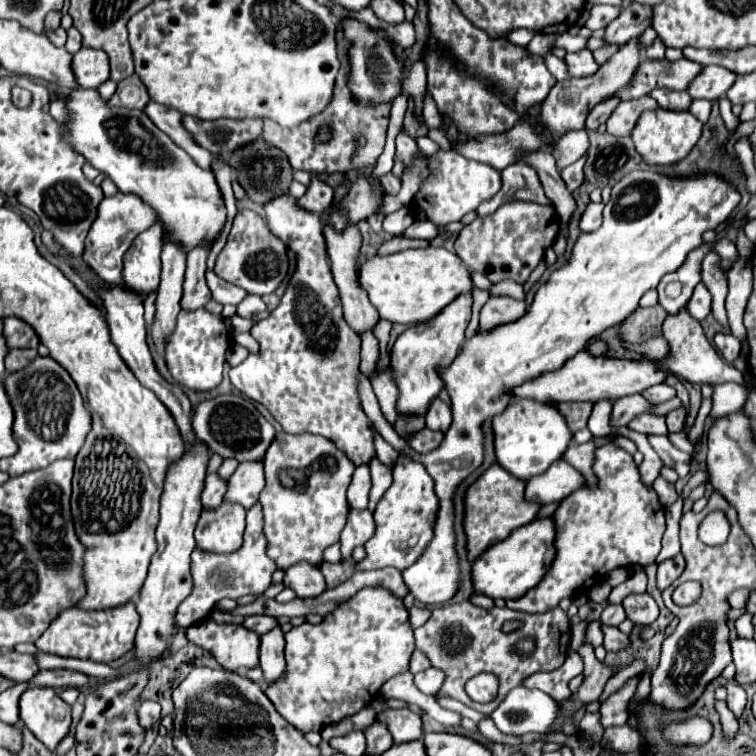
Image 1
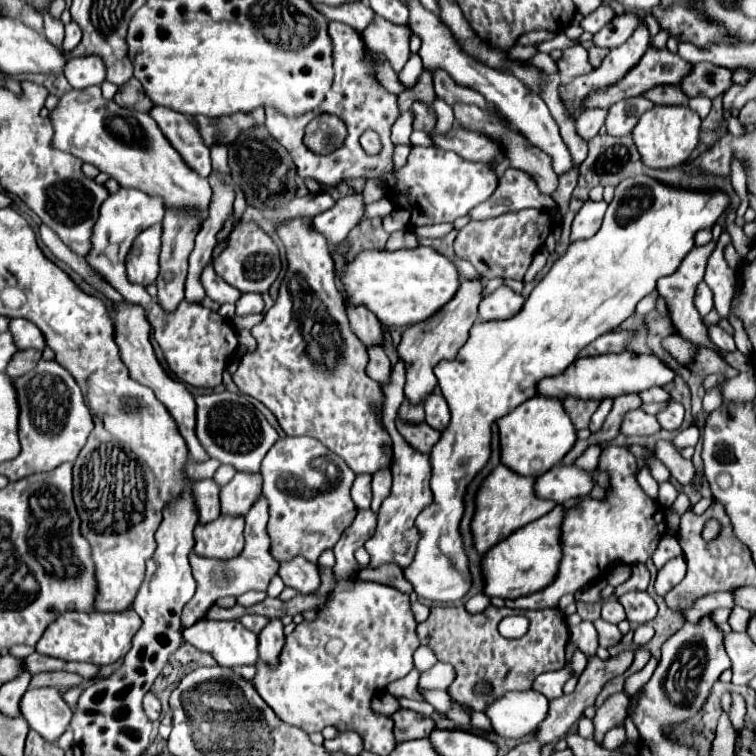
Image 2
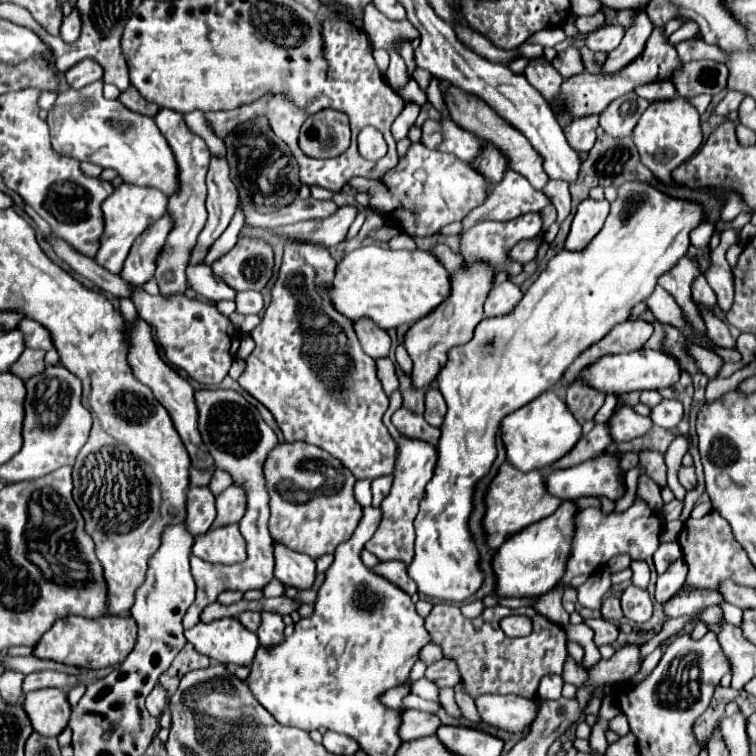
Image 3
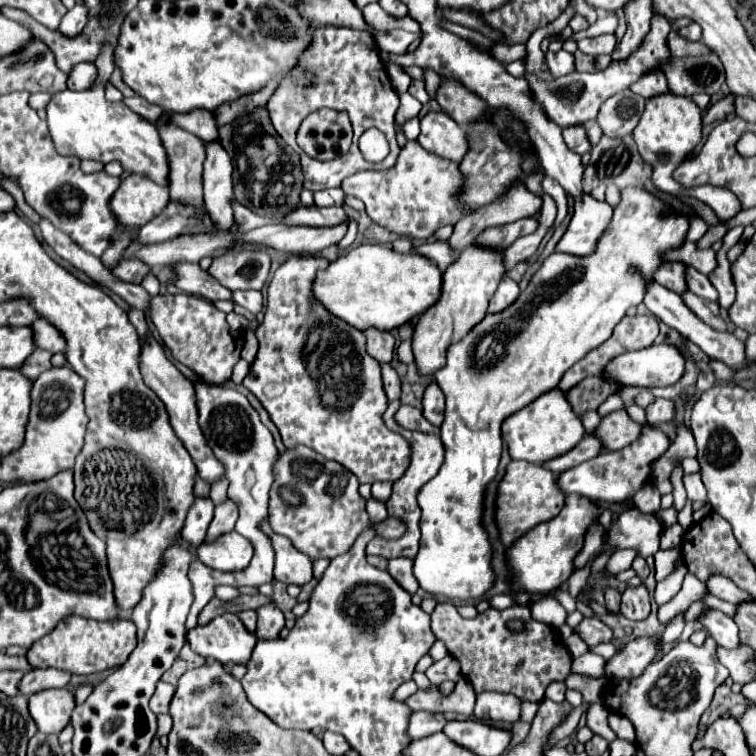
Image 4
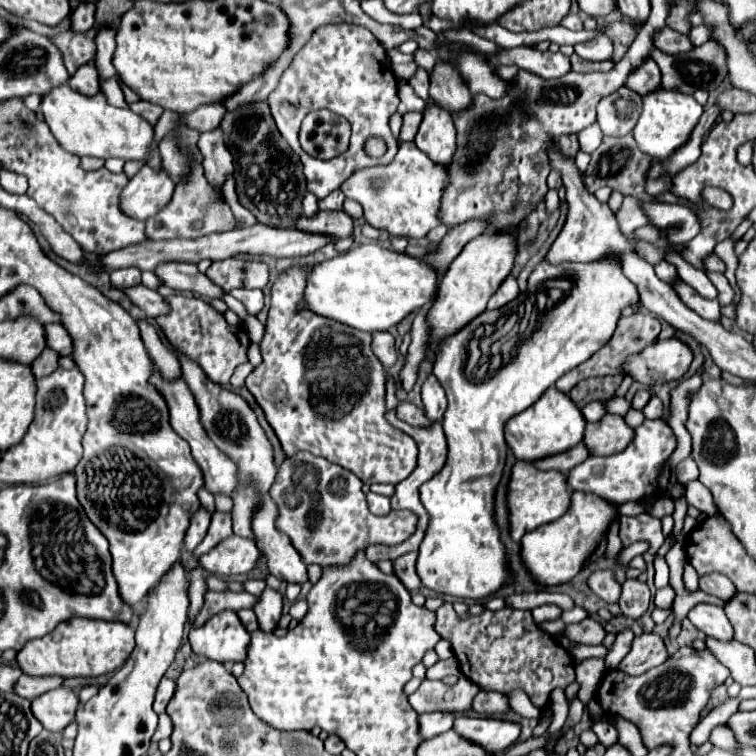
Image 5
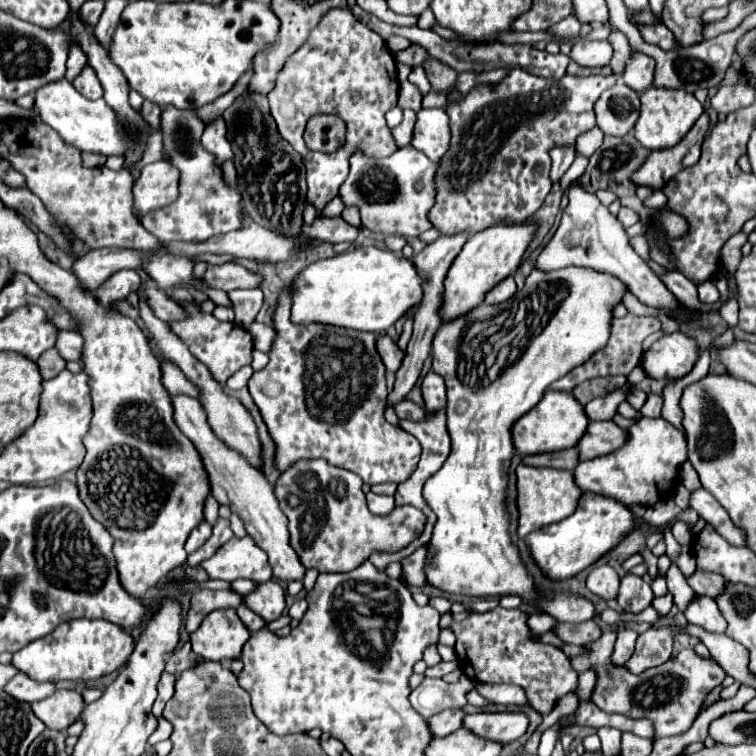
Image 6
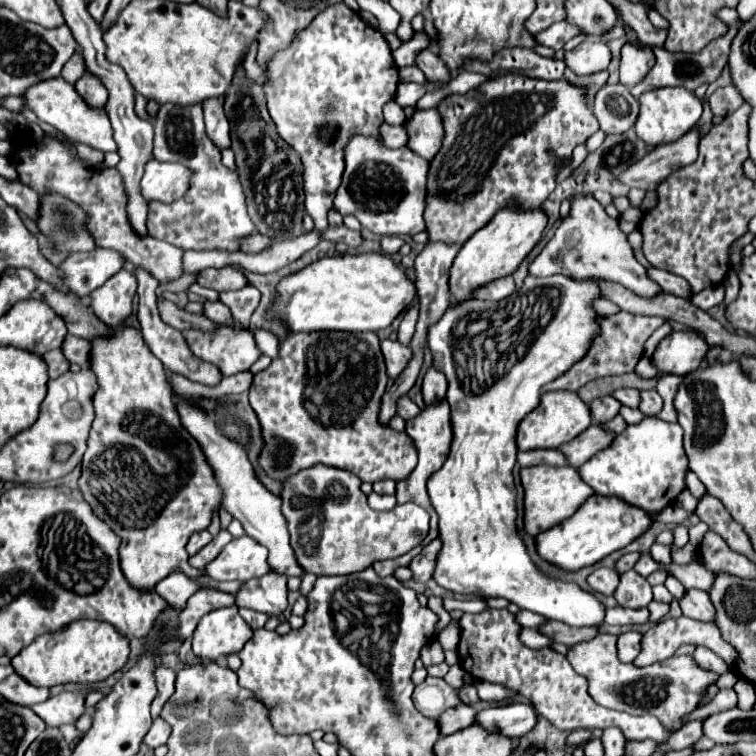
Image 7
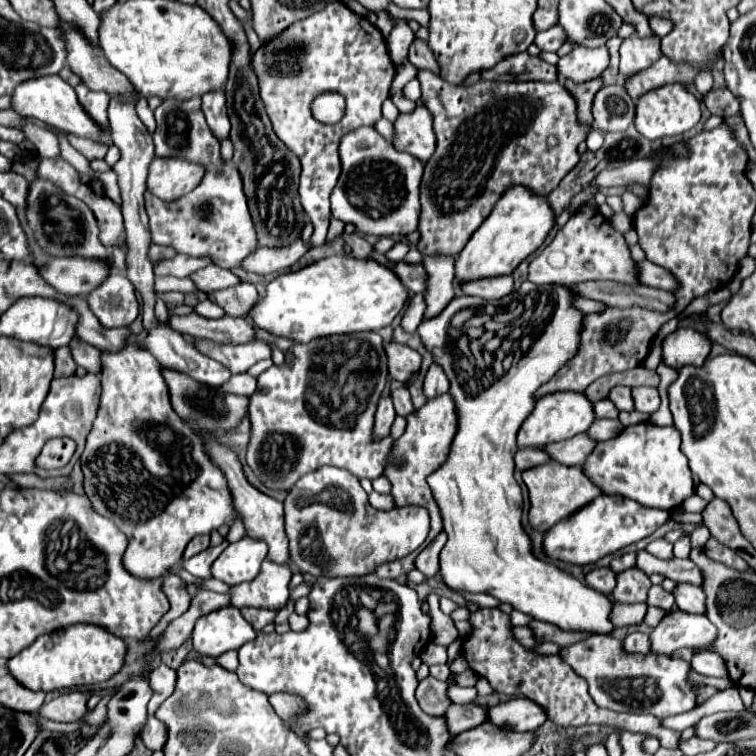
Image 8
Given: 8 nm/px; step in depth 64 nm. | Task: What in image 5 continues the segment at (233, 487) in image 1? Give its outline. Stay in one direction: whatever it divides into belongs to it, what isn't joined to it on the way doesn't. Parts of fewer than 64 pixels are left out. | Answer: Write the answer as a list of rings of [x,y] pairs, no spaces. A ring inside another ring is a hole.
[[[214,512],[212,514],[212,524],[208,528],[206,538],[196,546],[194,554],[202,556],[204,552],[208,552],[212,546],[216,546],[218,542],[222,542],[224,538],[228,538],[232,534],[232,516],[230,512]]]

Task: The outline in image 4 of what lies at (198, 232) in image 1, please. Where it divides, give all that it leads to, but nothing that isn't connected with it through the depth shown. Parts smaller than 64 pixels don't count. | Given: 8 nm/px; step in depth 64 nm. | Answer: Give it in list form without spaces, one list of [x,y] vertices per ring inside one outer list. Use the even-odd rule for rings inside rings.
[[[104,48],[96,64],[98,64],[98,78],[90,86],[90,90],[74,92],[66,88],[60,94],[54,94],[50,104],[46,106],[48,114],[46,120],[54,148],[62,156],[76,156],[80,160],[98,160],[104,164],[116,160],[122,164],[126,172],[150,178],[160,186],[168,186],[170,164],[162,140],[156,132],[156,124],[132,112],[124,102],[108,102],[104,98],[104,86],[114,70],[112,48]]]

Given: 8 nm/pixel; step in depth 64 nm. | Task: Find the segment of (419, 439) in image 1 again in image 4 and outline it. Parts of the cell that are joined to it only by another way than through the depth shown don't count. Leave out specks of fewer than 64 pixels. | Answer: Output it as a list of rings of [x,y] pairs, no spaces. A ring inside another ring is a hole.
[[[400,406],[400,410],[394,414],[394,420],[406,430],[418,430],[424,434],[440,434],[440,428],[426,422],[426,418],[422,416],[422,410],[414,406]]]

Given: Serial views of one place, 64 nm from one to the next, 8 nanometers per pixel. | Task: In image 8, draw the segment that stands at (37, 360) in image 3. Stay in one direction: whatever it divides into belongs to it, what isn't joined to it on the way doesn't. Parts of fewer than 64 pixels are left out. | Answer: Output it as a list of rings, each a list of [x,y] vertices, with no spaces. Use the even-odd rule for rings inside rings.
[[[62,346],[54,352],[54,378],[62,378],[62,376],[70,376],[74,374],[76,364],[70,358],[70,350],[68,346]]]

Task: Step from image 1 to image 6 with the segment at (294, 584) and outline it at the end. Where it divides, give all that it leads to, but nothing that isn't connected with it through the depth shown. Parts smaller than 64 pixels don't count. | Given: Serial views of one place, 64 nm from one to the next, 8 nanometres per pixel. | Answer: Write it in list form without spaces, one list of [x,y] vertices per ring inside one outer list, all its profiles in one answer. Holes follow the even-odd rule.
[[[184,394],[170,396],[170,398],[172,398],[172,406],[174,406],[176,426],[194,444],[194,448],[198,450],[198,454],[204,462],[204,468],[206,468],[208,480],[210,480],[210,494],[218,502],[228,504],[232,508],[232,512],[242,516],[252,540],[268,554],[268,564],[272,566],[274,578],[284,580],[284,582],[302,580],[306,568],[302,566],[302,562],[298,562],[298,554],[294,554],[294,548],[290,546],[288,530],[286,530],[286,516],[282,514],[278,500],[274,498],[272,484],[264,478],[264,474],[260,470],[254,470],[238,452],[222,446],[222,442],[218,442],[218,438],[214,438],[214,432],[210,430],[210,426],[206,422],[204,408],[196,398],[190,398]]]

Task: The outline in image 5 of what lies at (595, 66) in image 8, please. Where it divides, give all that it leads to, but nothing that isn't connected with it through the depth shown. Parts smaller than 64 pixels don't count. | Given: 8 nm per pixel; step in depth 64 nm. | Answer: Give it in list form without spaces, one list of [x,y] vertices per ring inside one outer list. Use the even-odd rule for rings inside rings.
[[[600,34],[598,38],[584,40],[574,46],[576,54],[586,60],[604,60],[612,56],[612,40],[606,34]]]

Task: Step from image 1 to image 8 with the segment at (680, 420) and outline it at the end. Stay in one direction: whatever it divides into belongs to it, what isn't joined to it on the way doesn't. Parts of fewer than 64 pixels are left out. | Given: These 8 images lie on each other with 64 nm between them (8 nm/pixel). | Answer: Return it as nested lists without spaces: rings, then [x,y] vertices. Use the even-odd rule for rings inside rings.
[[[632,388],[632,394],[634,394],[634,408],[640,410],[640,412],[646,412],[646,414],[652,414],[658,410],[660,406],[660,396],[658,396],[658,390],[656,388]]]

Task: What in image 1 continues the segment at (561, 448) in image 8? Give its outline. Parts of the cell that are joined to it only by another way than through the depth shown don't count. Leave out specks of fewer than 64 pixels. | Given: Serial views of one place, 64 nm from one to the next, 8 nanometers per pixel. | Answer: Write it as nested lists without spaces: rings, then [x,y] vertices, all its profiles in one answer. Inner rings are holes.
[[[640,414],[638,418],[634,418],[630,424],[628,424],[632,430],[636,432],[642,432],[642,434],[668,434],[668,428],[666,428],[666,416],[660,416],[660,414]]]

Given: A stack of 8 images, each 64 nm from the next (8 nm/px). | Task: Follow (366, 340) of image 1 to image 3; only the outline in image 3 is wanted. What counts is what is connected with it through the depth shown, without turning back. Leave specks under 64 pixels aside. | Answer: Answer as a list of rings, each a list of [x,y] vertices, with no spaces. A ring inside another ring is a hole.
[[[390,358],[376,360],[376,376],[382,382],[386,394],[392,394],[398,388],[398,376],[394,372],[394,364],[390,362]]]

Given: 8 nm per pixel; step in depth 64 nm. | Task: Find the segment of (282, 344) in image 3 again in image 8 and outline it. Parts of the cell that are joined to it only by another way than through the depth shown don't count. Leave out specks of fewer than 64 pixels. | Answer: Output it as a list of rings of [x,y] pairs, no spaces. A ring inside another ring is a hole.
[[[378,332],[334,334],[328,338],[314,338],[308,344],[290,346],[284,364],[274,364],[262,372],[258,376],[256,392],[250,396],[248,410],[252,440],[248,444],[246,464],[268,488],[274,490],[290,490],[302,474],[308,474],[324,464],[344,468],[358,478],[380,478],[386,472],[396,442],[392,436],[384,436],[382,440],[374,438],[374,414],[386,386],[386,378],[386,354]]]

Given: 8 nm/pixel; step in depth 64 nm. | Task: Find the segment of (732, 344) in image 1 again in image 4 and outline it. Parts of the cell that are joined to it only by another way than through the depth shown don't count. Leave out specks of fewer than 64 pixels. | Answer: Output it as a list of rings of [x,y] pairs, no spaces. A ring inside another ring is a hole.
[[[686,292],[684,296],[684,302],[686,306],[698,316],[702,318],[702,322],[706,322],[710,328],[714,328],[716,332],[726,332],[726,322],[722,320],[720,312],[718,312],[718,302],[710,302],[710,300],[704,300],[704,298],[698,298],[694,296],[692,292]]]

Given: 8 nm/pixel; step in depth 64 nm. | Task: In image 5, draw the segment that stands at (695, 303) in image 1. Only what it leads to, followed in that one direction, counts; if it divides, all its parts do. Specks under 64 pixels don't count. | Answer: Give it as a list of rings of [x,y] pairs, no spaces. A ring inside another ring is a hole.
[[[666,254],[666,260],[672,262],[672,264],[678,268],[680,278],[682,278],[688,286],[694,286],[694,290],[696,290],[702,298],[716,298],[718,292],[716,292],[714,284],[708,280],[708,276],[706,276],[702,270],[694,268],[690,262],[682,260],[678,254]]]

